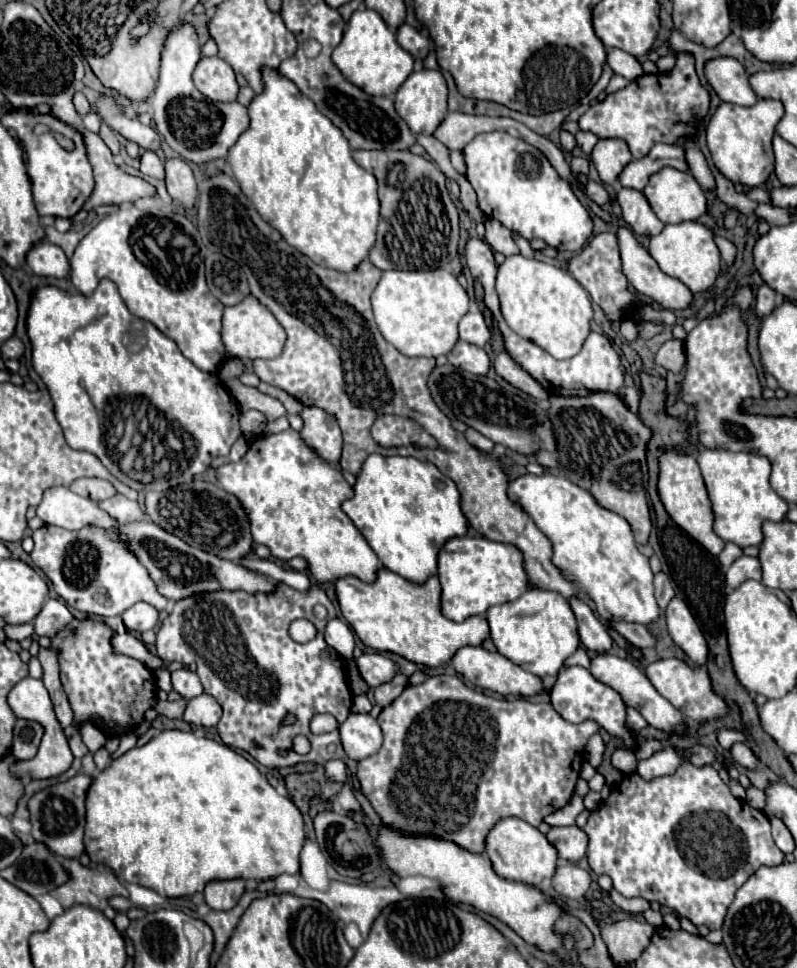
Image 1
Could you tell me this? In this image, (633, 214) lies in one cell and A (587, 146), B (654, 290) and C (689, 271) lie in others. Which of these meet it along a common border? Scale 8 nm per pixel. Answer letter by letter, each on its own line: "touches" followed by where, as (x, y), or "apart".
A: apart
B: touches (633, 232)
C: touches (656, 234)

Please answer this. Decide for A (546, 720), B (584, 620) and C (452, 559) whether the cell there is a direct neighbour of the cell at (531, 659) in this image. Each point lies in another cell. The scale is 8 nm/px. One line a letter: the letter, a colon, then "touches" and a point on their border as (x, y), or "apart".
A: apart
B: touches (575, 619)
C: touches (505, 602)

